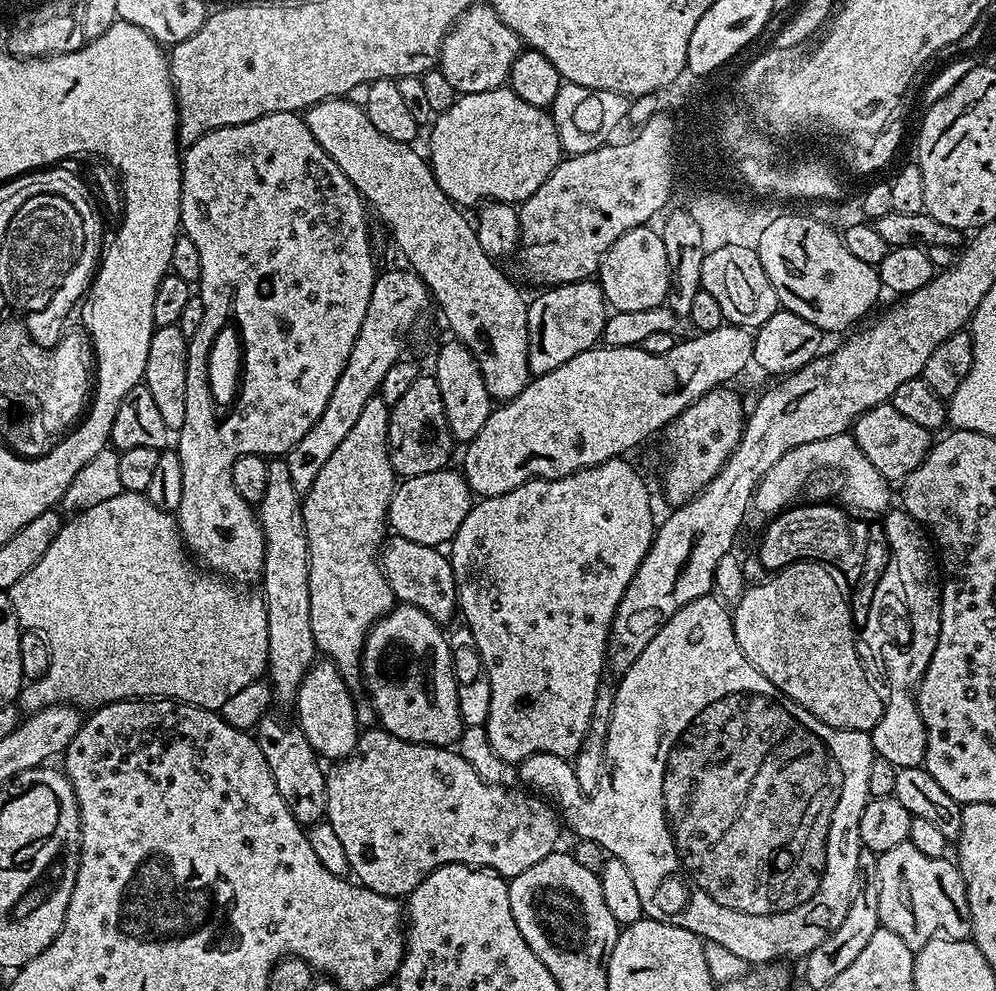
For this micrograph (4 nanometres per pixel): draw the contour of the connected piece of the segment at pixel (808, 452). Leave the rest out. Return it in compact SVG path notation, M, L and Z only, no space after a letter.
M848 432L838 434L834 438L822 438L822 442L806 442L806 446L794 446L794 450L782 454L782 458L778 458L778 462L774 462L774 466L770 466L770 470L766 470L766 474L758 482L754 497L755 511L760 511L764 518L771 518L777 512L783 512L795 501L792 499L802 492L808 481L820 474L816 472L824 472L827 468L840 475L839 499L853 513L876 518L889 511L893 503L891 500L894 500L893 489L892 492L888 489L891 488L889 480L878 474L874 466L870 466L870 458L862 454L858 442Z

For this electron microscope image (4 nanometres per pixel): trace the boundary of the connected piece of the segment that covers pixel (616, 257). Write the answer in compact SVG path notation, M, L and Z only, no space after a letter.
M652 226L631 228L606 254L600 263L598 283L608 300L609 309L650 310L661 307L668 298L668 285L672 283L672 271L668 265L668 255L664 237Z

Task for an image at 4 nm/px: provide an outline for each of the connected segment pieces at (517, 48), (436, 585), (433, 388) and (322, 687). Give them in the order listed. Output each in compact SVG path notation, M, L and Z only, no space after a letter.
M478 2L456 19L440 47L438 67L457 94L505 87L510 66L522 51L522 41L492 9L491 3Z
M392 534L385 539L378 559L392 595L399 603L413 604L418 610L430 614L436 624L448 626L452 615L457 615L458 601L452 561L442 553L440 548L422 546L422 542L410 542L410 538Z
M421 374L414 386L410 386L410 390L406 390L406 394L402 394L402 398L391 405L388 414L388 457L392 463L392 471L400 478L434 474L434 470L449 467L452 447L454 441L450 434L450 422L446 422L446 406L442 406L442 390L438 390L435 375Z
M327 658L317 659L312 669L302 678L302 686L298 686L294 705L295 723L303 732L306 742L310 742L316 755L325 761L343 760L354 750L358 735L358 721L357 701L352 700L352 696L354 696L353 689L349 688L340 671Z

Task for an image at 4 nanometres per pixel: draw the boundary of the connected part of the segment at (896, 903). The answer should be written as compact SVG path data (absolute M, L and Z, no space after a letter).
M907 842L893 849L879 853L876 857L878 862L878 918L886 930L894 930L906 946L918 950L926 946L926 942L943 938L945 940L967 940L972 934L972 919L970 918L970 906L964 879L959 867L952 864L948 858L926 858L918 846Z

